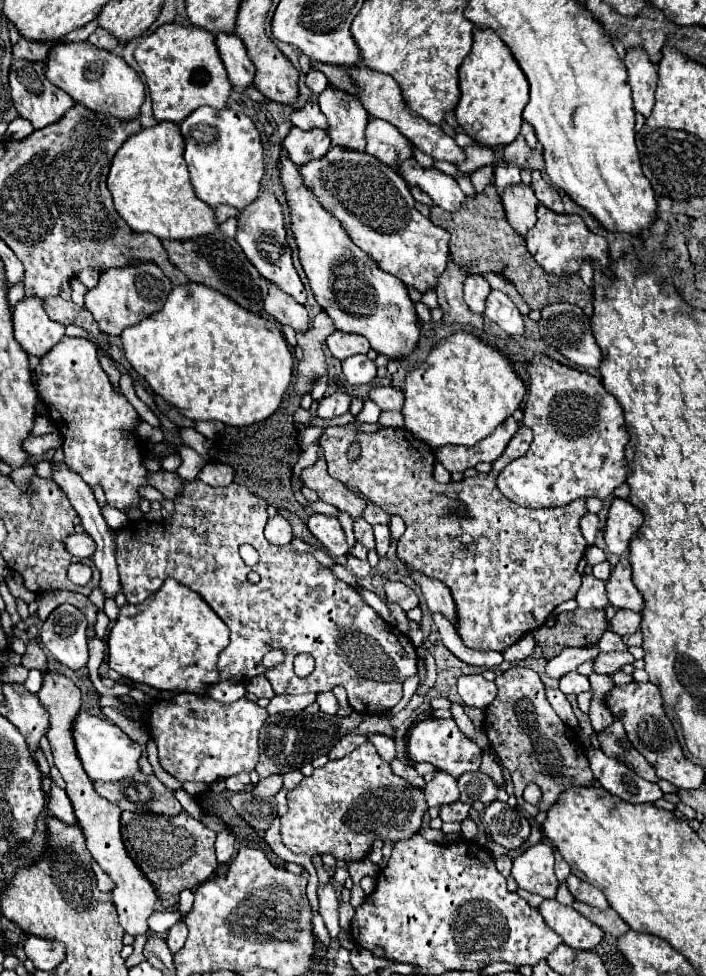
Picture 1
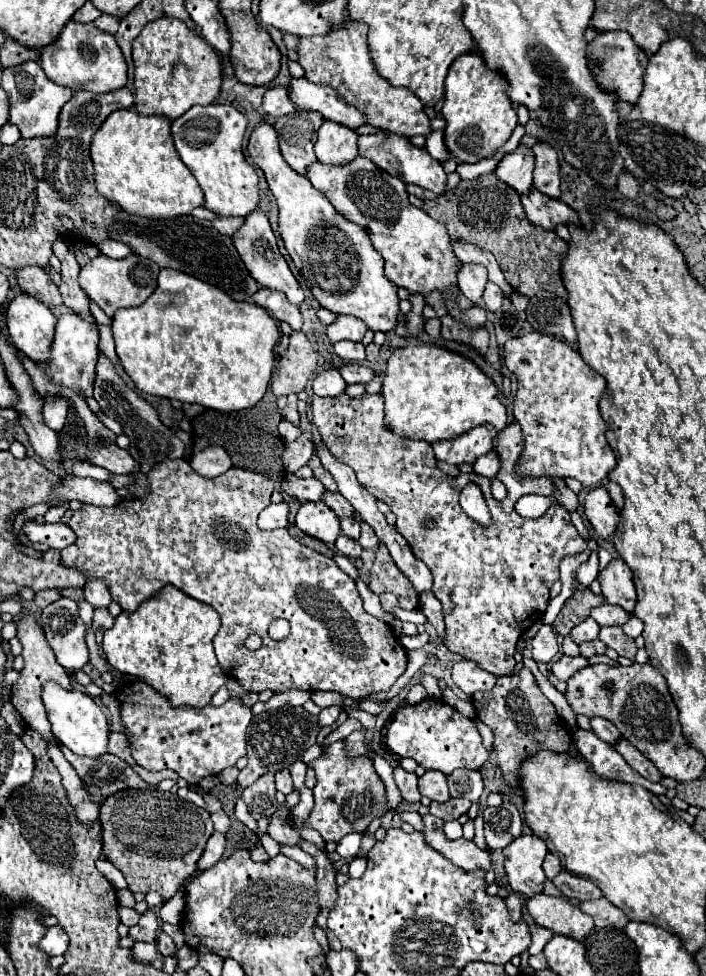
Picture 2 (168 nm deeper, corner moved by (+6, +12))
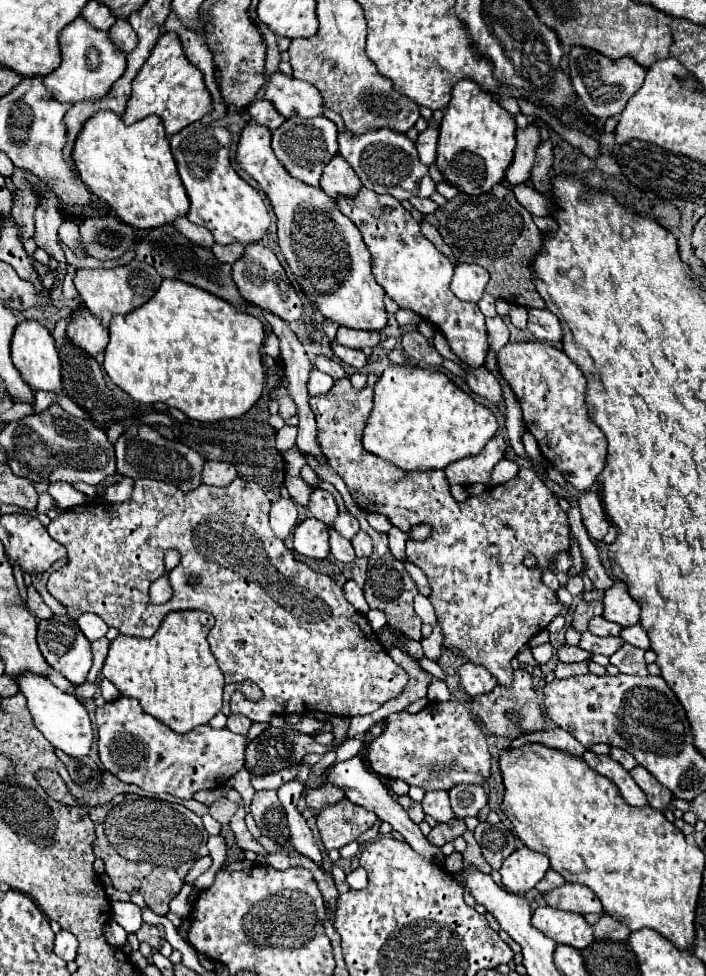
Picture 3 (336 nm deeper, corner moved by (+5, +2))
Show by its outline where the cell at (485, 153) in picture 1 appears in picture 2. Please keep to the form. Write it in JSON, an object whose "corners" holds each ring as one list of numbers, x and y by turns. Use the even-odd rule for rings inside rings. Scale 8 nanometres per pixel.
{"corners":[[432,131,430,137,426,137,426,151,428,151,434,159,448,159,448,157,450,157,450,153,446,153,444,133,442,133,442,131]]}

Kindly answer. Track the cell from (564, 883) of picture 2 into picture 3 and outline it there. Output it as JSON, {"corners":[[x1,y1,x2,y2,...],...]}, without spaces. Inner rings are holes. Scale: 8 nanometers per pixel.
{"corners":[[565,883,547,895,543,895,545,903,553,909,561,911,573,911,573,913,601,913,601,901,595,897,595,893,589,891,589,887,577,885,577,883]]}

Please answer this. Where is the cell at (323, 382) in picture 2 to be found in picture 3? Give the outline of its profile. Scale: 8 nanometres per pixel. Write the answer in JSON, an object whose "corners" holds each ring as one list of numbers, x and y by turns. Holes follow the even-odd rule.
{"corners":[[313,369,313,371,311,371,311,377,309,377,309,383,307,383,309,395,311,395,311,397,315,397,315,395,325,395,325,393,333,387,333,383,335,383,335,381,333,381,329,375]]}

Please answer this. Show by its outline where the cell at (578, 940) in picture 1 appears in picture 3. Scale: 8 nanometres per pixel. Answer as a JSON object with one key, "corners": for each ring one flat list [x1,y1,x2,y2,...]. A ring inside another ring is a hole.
{"corners":[[537,907,531,917,531,923,543,935,561,945,585,949,593,943,591,925,579,913,567,913,553,907]]}

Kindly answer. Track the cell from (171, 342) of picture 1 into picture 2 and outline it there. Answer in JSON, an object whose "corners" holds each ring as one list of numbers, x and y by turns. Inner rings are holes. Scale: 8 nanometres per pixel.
{"corners":[[172,269,160,271,156,291,140,307,116,311,112,333,122,369,140,391,226,413,254,407,264,397,276,367,274,347,280,339,280,329,266,309,254,303,234,301,222,289]]}

